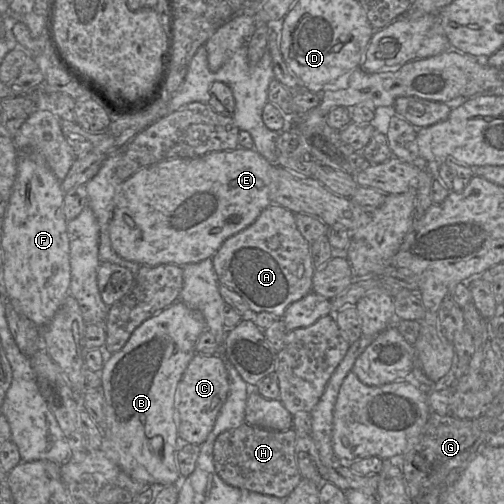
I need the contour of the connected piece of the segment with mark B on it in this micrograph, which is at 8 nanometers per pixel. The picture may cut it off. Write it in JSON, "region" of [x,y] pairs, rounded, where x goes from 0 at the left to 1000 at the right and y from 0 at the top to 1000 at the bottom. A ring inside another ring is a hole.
{"region":[[[353,595],[341,605],[329,609],[310,625],[294,631],[282,643],[278,643],[260,663],[258,671],[234,698],[228,698],[212,710],[206,720],[204,730],[198,736],[198,748],[202,754],[202,776],[206,784],[206,851],[202,883],[196,891],[206,893],[210,903],[234,921],[248,937],[252,937],[268,952],[280,954],[294,960],[317,960],[317,962],[343,962],[353,960],[361,952],[357,937],[353,933],[353,923],[349,915],[349,899],[359,881],[353,867],[353,853],[349,843],[349,819],[347,819],[347,794],[349,794],[349,774],[351,766],[385,704],[389,702],[387,687],[395,667],[409,653],[409,643],[403,627],[389,615],[375,611],[361,597]],[[319,865],[323,869],[323,893],[319,899],[312,901],[300,895],[296,877],[298,871]]]}

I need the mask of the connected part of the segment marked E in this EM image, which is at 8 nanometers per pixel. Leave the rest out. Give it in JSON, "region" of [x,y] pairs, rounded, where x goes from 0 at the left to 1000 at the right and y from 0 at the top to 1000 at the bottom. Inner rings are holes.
{"region":[[[470,292],[462,298],[425,300],[387,313],[341,313],[286,331],[270,339],[252,357],[238,363],[228,387],[228,413],[216,450],[216,468],[224,496],[242,512],[278,526],[312,528],[317,524],[349,524],[365,528],[421,512],[442,480],[454,470],[498,446],[516,423],[538,405],[540,333],[546,327],[528,317],[504,294]],[[254,427],[266,438],[266,448],[254,446],[246,435]]]}

